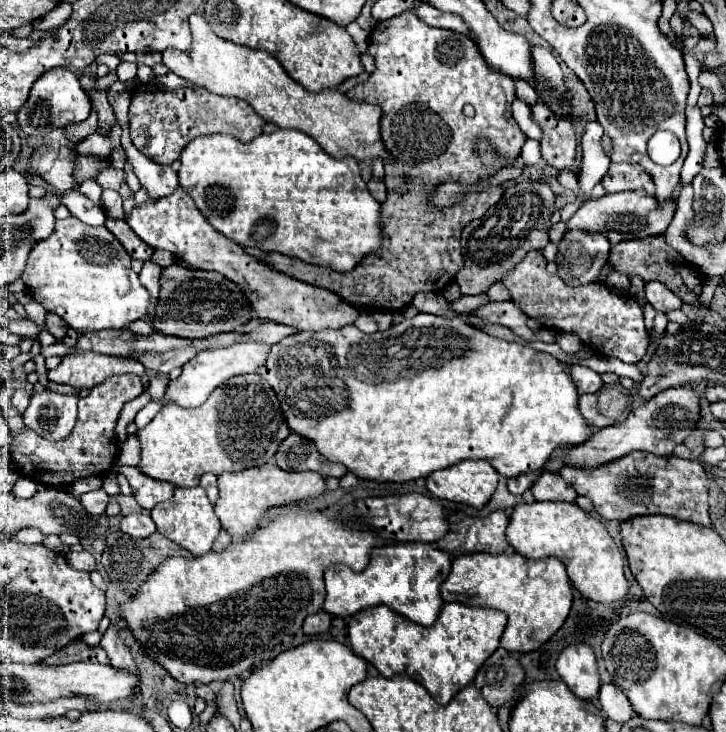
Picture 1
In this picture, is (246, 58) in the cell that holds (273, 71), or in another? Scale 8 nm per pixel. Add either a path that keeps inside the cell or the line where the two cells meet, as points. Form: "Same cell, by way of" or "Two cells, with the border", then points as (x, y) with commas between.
Same cell, by way of (276, 71), (276, 78)

